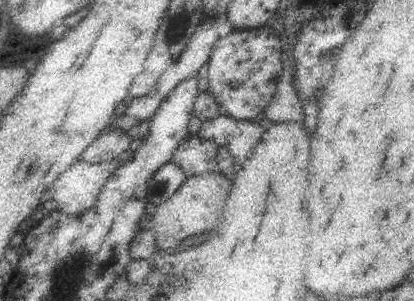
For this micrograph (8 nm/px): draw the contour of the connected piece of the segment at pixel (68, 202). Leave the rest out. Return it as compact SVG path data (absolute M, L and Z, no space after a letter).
M118 159L99 161L95 164L77 160L53 183L57 195L55 201L63 201L63 205L57 205L55 209L66 215L75 216L93 207L103 186L120 164L121 160Z

